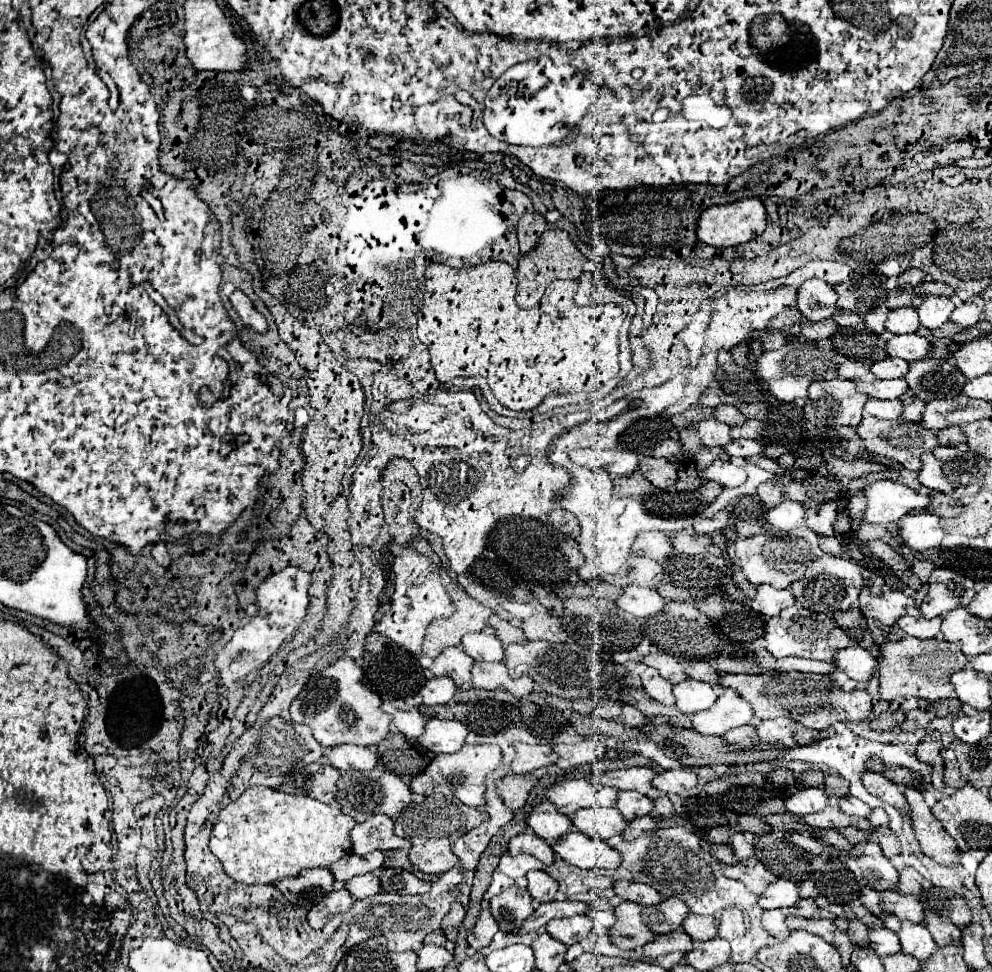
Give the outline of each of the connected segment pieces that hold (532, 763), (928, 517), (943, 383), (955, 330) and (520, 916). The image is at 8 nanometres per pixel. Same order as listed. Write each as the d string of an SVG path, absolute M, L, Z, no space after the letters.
M516 743L516 759L512 763L512 773L532 773L540 767L554 765L558 761L556 751L550 745L526 745Z
M918 513L918 515L906 515L898 521L902 529L904 543L914 551L926 551L932 547L938 547L944 539L944 527L942 519L934 513Z
M924 359L910 363L910 371L904 375L904 379L922 401L956 397L962 393L964 383L968 381L956 365L942 359Z
M948 321L948 323L944 323L944 327L940 327L940 329L936 329L932 335L934 335L934 339L940 339L940 337L948 337L948 339L954 339L958 333L962 333L964 329L960 327L960 325L956 325L956 323L952 323L952 321Z
M510 887L502 891L500 895L492 897L492 915L500 925L500 931L504 933L518 933L522 927L522 921L534 913L532 897L526 889Z

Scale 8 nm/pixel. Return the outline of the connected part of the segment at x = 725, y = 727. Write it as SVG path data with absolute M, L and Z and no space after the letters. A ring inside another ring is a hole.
M734 689L720 693L716 705L704 713L692 715L692 727L702 735L724 735L734 727L748 725L754 711L748 701L744 701Z

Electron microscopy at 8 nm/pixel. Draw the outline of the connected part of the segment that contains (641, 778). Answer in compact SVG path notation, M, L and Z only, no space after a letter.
M622 767L622 769L610 769L596 775L590 775L590 779L602 785L610 785L616 789L634 789L638 793L648 795L652 787L652 779L656 777L656 771L650 767Z

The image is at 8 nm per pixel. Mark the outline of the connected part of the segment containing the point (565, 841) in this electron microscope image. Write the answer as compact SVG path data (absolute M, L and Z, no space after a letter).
M578 829L566 833L564 837L558 837L550 843L554 853L560 855L566 863L582 867L582 869L616 869L622 863L622 853L610 847L604 841L598 841L594 837L586 837Z

